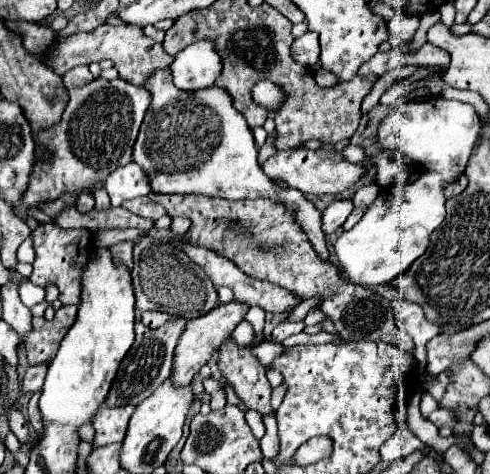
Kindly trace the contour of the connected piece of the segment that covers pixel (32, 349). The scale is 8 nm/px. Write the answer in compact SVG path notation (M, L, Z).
M64 305L56 311L52 321L38 317L32 321L32 331L24 339L26 357L30 365L50 363L58 351L60 341L76 319L76 305Z

